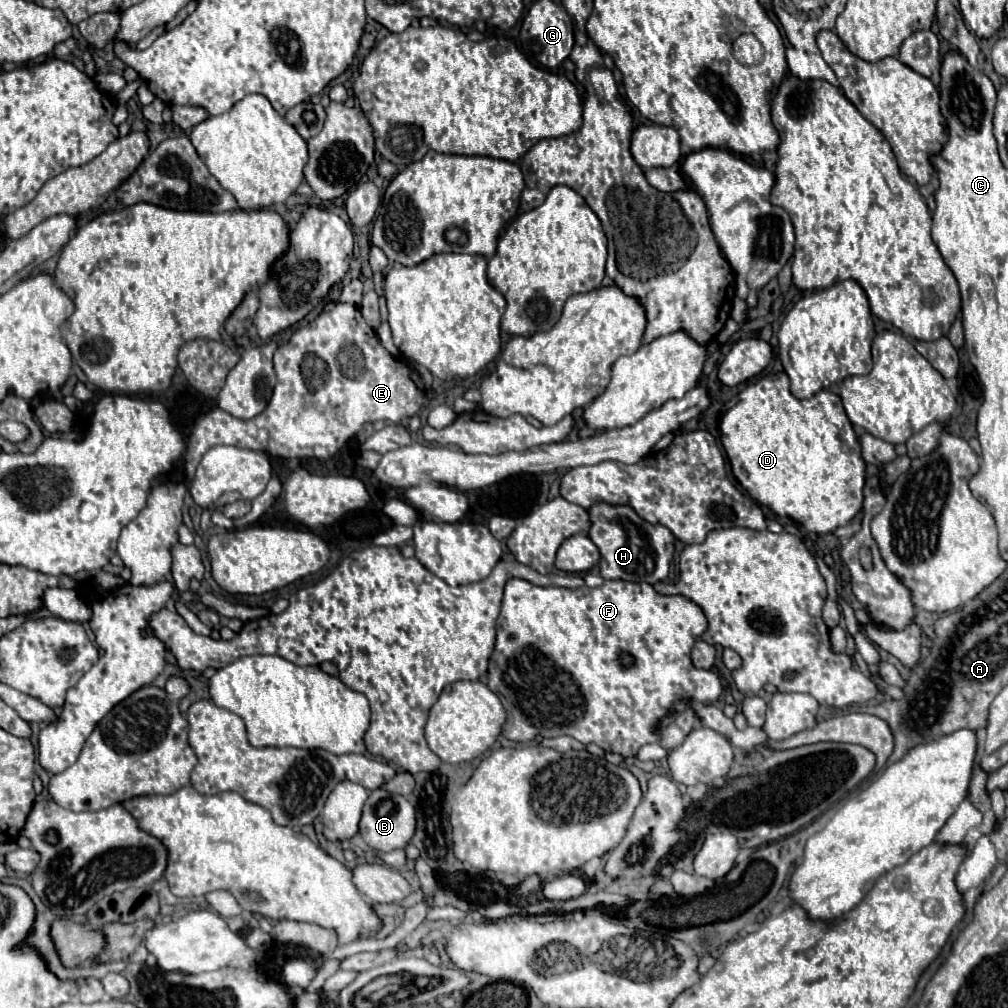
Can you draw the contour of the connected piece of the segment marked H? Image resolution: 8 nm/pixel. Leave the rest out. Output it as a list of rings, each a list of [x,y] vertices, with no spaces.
[[[597,504],[589,508],[591,530],[589,538],[597,542],[601,552],[599,570],[605,580],[629,580],[629,582],[649,582],[655,584],[665,580],[669,574],[671,558],[675,552],[675,538],[665,526],[653,526],[637,516],[629,506],[607,506]]]

